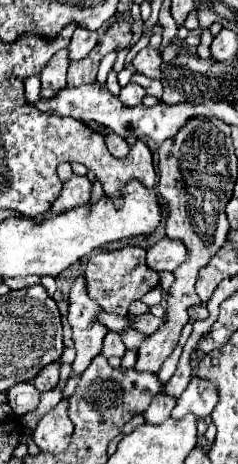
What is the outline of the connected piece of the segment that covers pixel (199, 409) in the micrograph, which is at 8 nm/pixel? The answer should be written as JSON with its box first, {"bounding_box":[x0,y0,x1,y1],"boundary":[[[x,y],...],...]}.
{"bounding_box":[172,376,218,422],"boundary":[[[192,376],[188,388],[178,398],[176,408],[172,410],[172,418],[178,422],[188,412],[198,416],[198,418],[206,418],[206,416],[212,414],[216,402],[218,402],[218,388],[212,382],[208,382],[208,380]]]}

